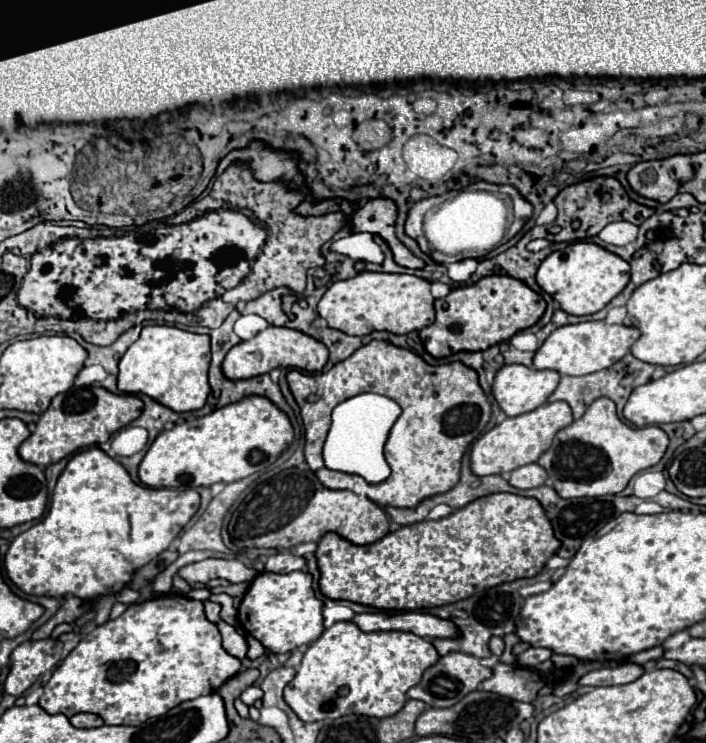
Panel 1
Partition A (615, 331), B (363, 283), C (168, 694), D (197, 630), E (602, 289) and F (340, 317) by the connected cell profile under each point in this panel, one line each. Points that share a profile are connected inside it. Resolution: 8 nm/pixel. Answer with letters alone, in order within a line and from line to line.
A
B F
C D
E

